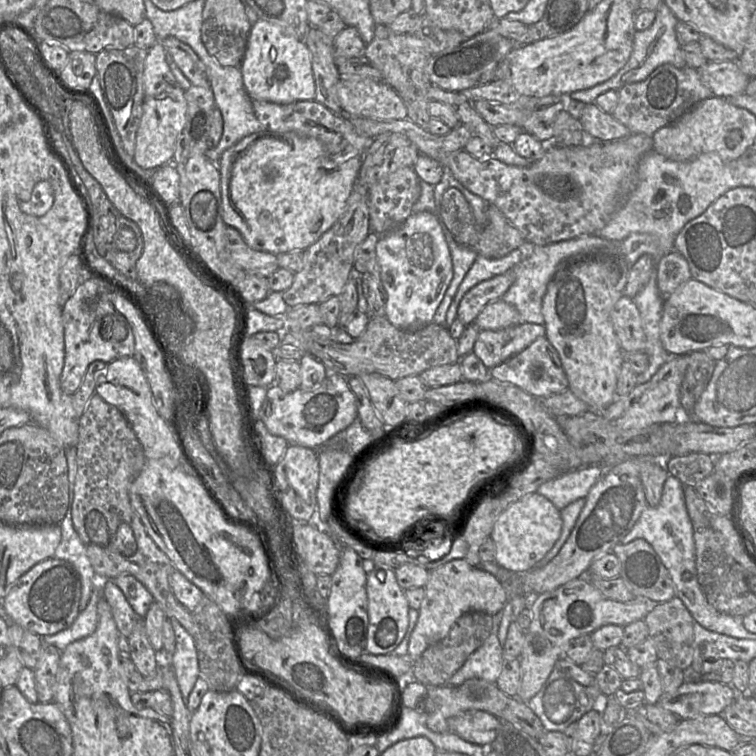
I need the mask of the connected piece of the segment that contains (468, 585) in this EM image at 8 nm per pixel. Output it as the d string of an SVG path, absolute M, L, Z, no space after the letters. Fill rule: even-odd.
M463 559L451 560L430 571L424 589L419 617L409 641L408 655L412 659L417 659L428 647L445 638L463 614L479 611L495 615L508 601L508 592L498 578Z

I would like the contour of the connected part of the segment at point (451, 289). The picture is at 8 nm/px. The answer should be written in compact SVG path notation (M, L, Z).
M444 225L443 231L450 249L453 278L432 321L432 323L441 326L445 326L446 314L455 297L457 289L478 256L474 250L457 244Z

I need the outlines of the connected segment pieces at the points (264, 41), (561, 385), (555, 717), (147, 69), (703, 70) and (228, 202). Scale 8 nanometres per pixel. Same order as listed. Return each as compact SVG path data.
M267 20L252 24L244 57L240 63L244 87L252 100L279 104L314 100L315 80L312 58L303 41L285 33L285 29Z
M545 335L538 337L523 351L491 368L490 375L491 378L502 382L509 382L537 398L546 398L564 392L569 388L568 379L558 352Z
M555 667L541 689L526 704L538 716L545 731L563 731L594 708L599 693L596 686L584 687Z
M158 41L148 49L144 64L144 98L142 115L137 130L133 159L144 169L160 168L172 161L176 142L186 123L187 102L181 88L166 62L166 50Z
M707 61L697 71L712 95L725 99L744 93L750 81L741 71L737 61Z
M260 131L248 135L221 155L222 218L236 228L248 246L275 255L304 251L342 215L362 156L331 157L315 138Z

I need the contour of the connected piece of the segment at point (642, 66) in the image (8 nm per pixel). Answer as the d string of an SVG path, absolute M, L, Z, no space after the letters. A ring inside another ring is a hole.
M665 3L658 6L653 24L646 30L636 31L632 53L625 66L612 78L586 90L580 90L568 95L568 98L585 104L595 103L596 98L608 90L618 91L626 84L645 80L657 67L671 64L677 68L687 66L682 52L682 45L676 34L678 19Z

